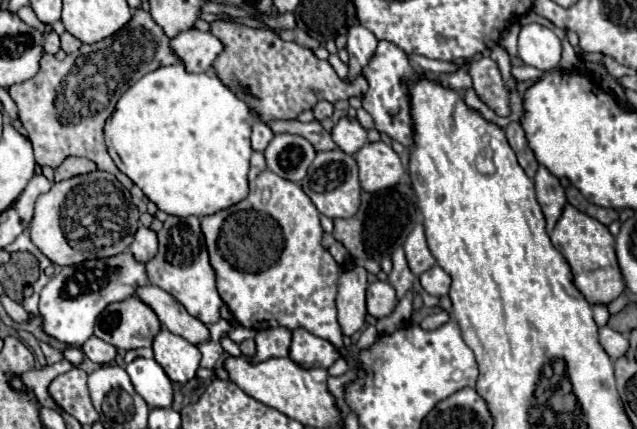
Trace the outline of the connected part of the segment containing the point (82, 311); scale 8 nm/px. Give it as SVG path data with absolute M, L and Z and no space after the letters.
M122 252L112 258L86 260L82 264L64 266L60 274L52 276L40 292L40 318L42 330L66 346L80 348L94 332L96 318L110 302L126 300L138 286L146 286L144 264L136 262L130 252Z

